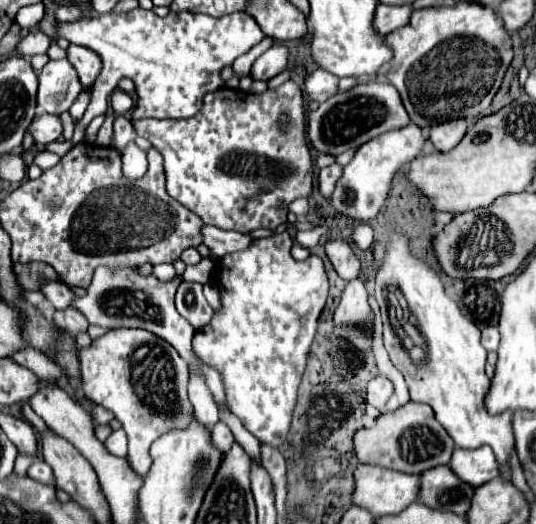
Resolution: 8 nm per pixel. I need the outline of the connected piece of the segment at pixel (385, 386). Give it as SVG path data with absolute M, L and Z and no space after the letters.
M377 375L375 379L369 381L369 385L367 385L367 397L365 399L369 399L369 403L373 407L383 409L391 395L393 395L393 383L387 377Z

